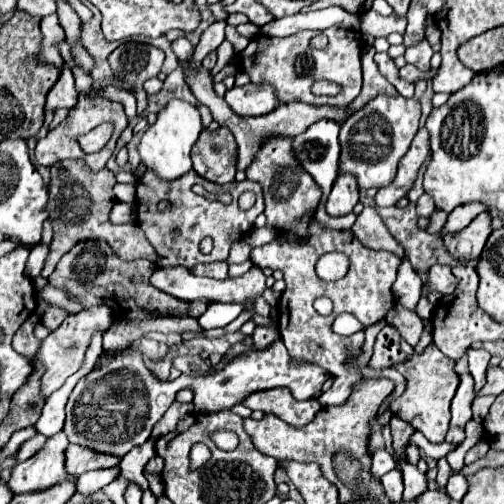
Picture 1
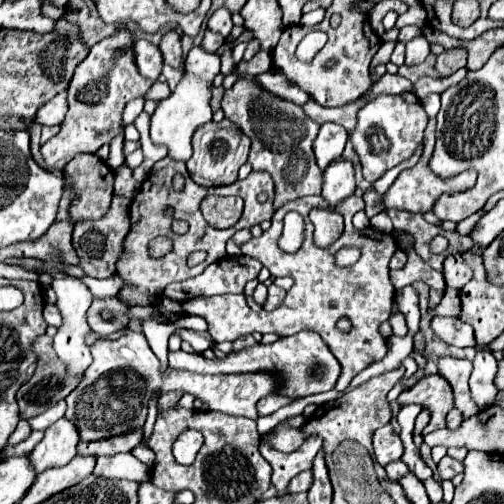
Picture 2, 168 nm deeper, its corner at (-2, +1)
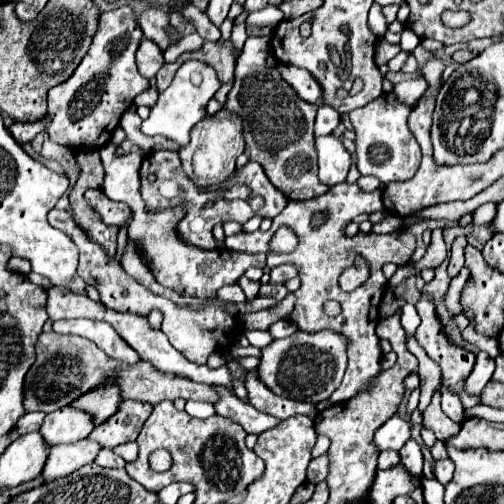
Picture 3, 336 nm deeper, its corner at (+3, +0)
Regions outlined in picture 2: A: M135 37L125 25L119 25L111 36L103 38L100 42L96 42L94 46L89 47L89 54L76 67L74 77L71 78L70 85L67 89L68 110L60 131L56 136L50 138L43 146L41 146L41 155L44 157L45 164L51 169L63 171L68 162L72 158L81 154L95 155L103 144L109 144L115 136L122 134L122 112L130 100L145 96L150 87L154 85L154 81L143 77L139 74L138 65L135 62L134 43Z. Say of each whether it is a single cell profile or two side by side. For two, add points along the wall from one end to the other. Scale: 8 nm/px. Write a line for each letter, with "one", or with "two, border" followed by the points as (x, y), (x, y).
A: one

